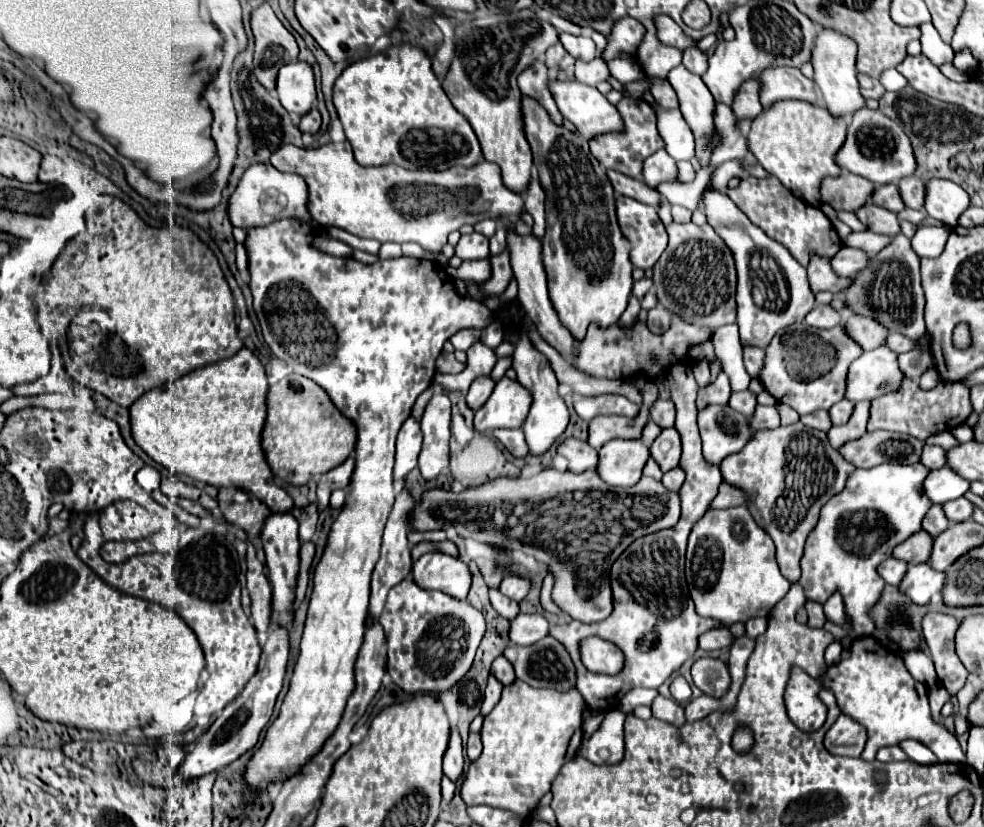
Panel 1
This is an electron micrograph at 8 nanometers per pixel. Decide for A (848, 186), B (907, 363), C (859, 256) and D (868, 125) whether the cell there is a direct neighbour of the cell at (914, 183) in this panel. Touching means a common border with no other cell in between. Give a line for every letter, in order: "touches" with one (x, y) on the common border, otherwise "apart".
A: apart
B: apart
C: apart
D: touches (905, 177)

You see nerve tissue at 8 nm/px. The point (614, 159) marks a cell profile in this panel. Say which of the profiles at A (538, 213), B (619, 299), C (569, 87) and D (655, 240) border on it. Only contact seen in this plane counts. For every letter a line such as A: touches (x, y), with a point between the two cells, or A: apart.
A: apart
B: touches (594, 156)
C: touches (615, 130)
D: apart

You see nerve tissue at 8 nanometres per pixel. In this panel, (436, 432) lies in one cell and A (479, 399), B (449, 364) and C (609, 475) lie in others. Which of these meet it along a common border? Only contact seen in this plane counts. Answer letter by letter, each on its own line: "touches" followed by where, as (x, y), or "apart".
A: apart
B: apart
C: apart

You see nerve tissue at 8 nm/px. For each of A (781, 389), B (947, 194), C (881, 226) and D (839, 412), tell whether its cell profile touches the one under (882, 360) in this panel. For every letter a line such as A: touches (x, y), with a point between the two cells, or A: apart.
A: touches (847, 373)
B: apart
C: apart
D: touches (850, 400)

